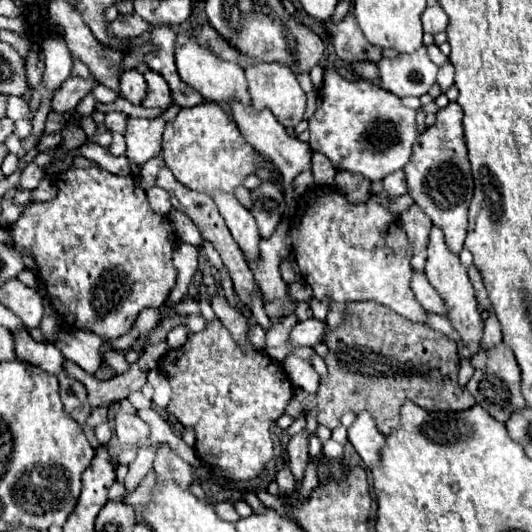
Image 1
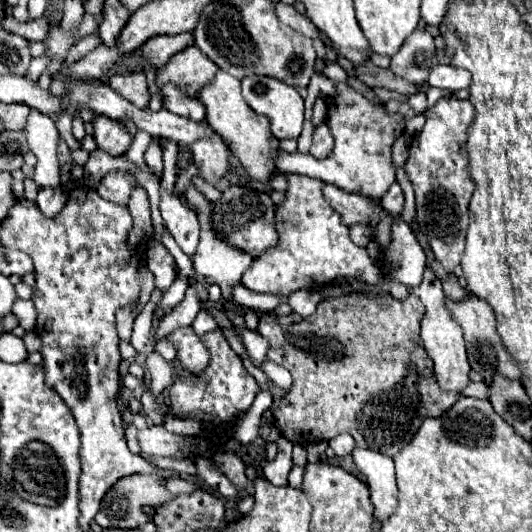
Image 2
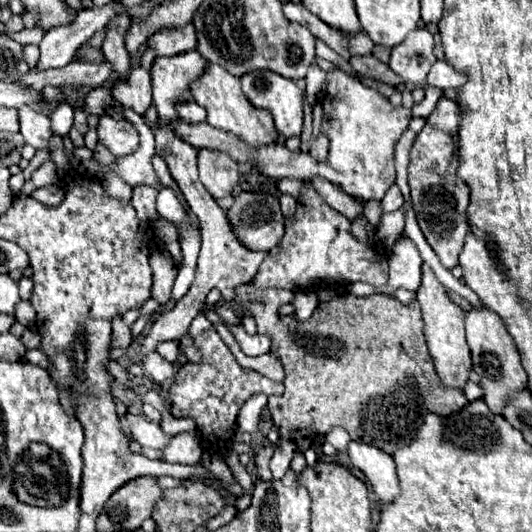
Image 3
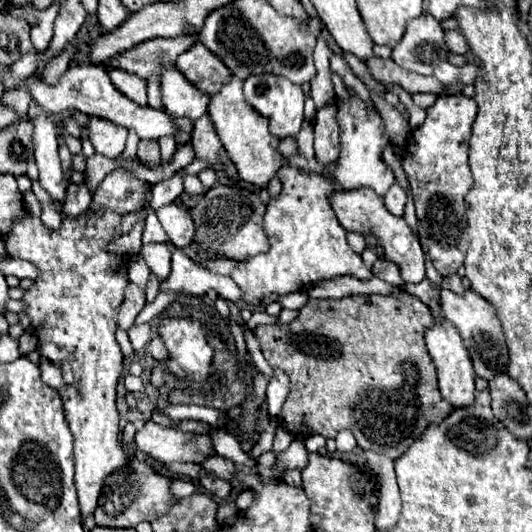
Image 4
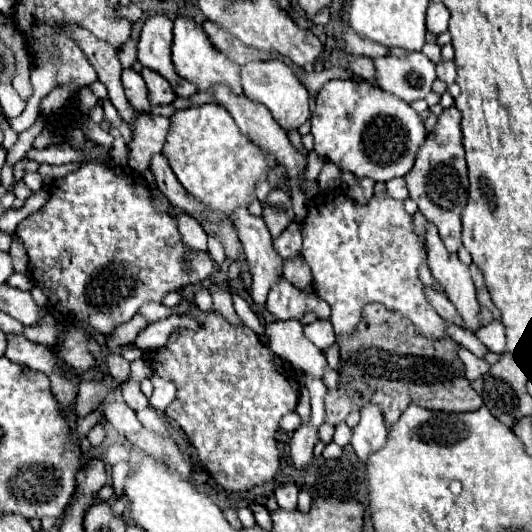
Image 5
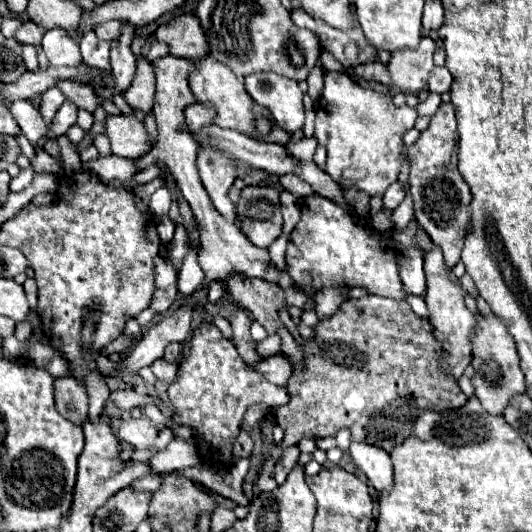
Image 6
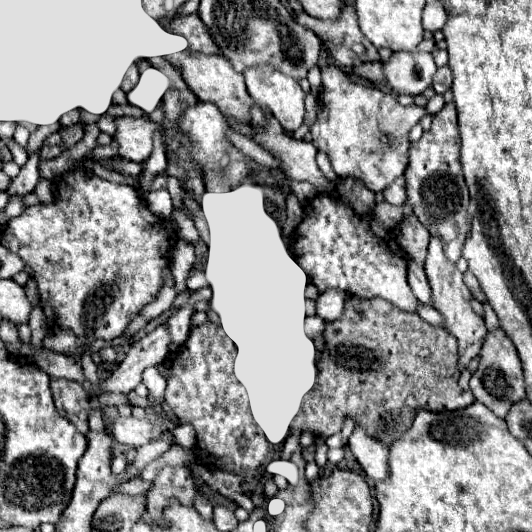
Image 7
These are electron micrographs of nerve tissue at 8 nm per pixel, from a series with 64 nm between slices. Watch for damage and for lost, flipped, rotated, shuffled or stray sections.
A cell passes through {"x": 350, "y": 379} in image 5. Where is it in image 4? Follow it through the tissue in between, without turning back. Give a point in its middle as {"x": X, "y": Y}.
{"x": 356, "y": 365}

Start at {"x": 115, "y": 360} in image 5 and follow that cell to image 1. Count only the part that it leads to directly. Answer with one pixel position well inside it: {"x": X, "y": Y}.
{"x": 117, "y": 362}

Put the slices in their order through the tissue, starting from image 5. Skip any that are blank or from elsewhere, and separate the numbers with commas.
5, 1, 7, 6, 3, 2, 4

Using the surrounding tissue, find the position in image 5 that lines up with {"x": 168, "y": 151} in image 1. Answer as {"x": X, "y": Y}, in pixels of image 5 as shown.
{"x": 167, "y": 152}

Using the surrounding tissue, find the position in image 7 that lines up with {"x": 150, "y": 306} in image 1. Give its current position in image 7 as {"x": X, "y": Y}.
{"x": 147, "y": 305}

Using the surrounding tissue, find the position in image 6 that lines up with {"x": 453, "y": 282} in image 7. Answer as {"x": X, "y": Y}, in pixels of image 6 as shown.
{"x": 453, "y": 282}

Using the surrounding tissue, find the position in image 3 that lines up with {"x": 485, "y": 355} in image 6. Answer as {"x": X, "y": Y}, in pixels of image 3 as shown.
{"x": 487, "y": 356}

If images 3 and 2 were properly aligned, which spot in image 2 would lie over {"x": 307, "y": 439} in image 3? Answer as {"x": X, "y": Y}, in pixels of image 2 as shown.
{"x": 311, "y": 445}

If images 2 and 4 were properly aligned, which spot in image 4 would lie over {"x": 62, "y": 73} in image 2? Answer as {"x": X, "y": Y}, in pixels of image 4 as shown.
{"x": 62, "y": 63}

